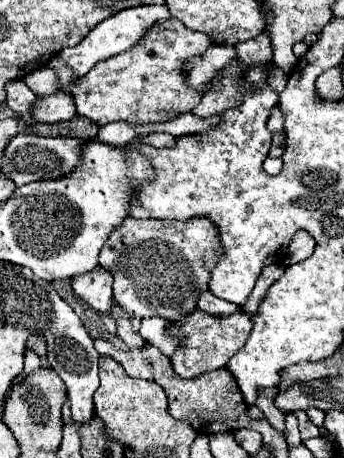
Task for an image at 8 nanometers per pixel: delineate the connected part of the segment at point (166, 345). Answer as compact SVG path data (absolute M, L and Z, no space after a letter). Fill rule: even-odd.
M145 317L145 319L141 319L139 333L145 341L149 341L151 345L157 345L157 349L161 349L167 357L171 357L171 353L177 349L177 345L181 345L181 341L177 341L175 337L169 337L165 333L167 323L169 321L165 321L161 317Z

